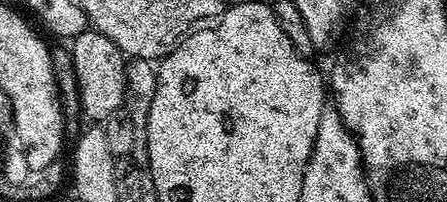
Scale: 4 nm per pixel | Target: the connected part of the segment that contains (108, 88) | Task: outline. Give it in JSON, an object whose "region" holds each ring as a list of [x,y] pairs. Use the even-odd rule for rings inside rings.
{"region":[[[87,28],[69,43],[70,62],[74,65],[74,82],[78,85],[78,102],[91,118],[91,123],[101,124],[106,118],[123,109],[126,100],[127,55],[108,36],[100,31]]]}

